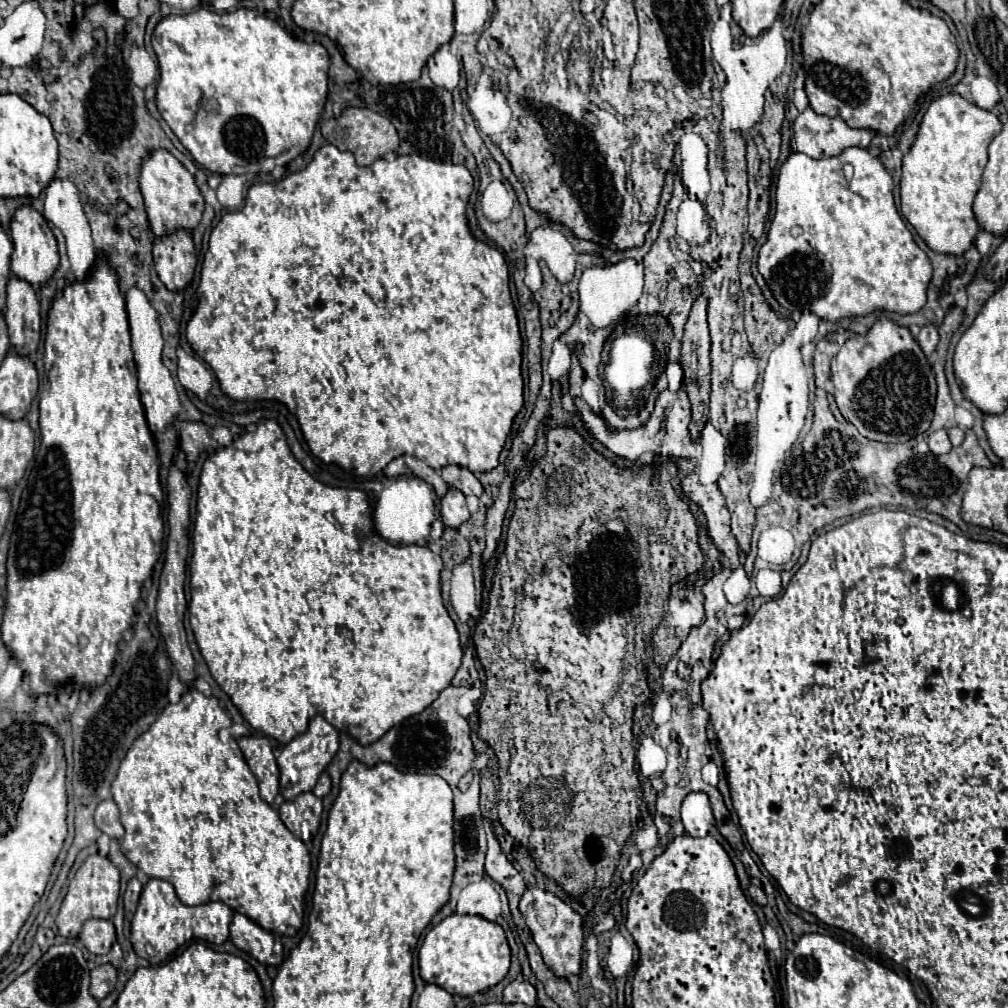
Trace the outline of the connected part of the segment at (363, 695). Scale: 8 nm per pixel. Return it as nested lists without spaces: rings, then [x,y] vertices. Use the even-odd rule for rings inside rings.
[[[261,419],[255,431],[241,435],[229,447],[221,447],[207,457],[199,479],[197,517],[191,542],[189,623],[195,633],[199,651],[207,661],[213,679],[231,697],[245,721],[249,721],[253,729],[277,739],[279,743],[289,743],[299,733],[305,733],[309,719],[323,715],[335,729],[357,737],[361,745],[369,745],[387,733],[393,725],[399,725],[403,719],[421,713],[427,705],[431,705],[451,683],[455,671],[461,665],[463,649],[459,643],[459,633],[441,599],[441,557],[433,555],[433,551],[427,547],[389,545],[381,541],[371,529],[371,505],[367,495],[359,489],[329,487],[311,477],[291,455],[283,429],[275,419]]]

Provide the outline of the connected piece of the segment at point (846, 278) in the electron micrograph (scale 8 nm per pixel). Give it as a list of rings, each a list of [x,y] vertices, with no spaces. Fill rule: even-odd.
[[[811,107],[793,121],[791,149],[801,153],[791,153],[779,169],[775,195],[777,213],[757,263],[775,299],[789,311],[809,309],[821,319],[839,321],[851,315],[869,315],[877,309],[917,313],[927,301],[927,285],[931,281],[929,257],[913,241],[911,231],[897,213],[891,175],[883,163],[867,151],[871,137],[873,133],[869,129],[853,129],[841,117],[817,115]],[[845,163],[853,165],[851,181],[843,175]]]

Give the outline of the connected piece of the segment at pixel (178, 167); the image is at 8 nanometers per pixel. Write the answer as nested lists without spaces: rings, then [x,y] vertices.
[[[155,149],[143,159],[139,189],[141,189],[143,201],[145,201],[145,211],[147,211],[151,229],[157,237],[167,235],[175,229],[193,231],[197,227],[197,223],[201,221],[203,195],[197,189],[193,175],[167,149]]]

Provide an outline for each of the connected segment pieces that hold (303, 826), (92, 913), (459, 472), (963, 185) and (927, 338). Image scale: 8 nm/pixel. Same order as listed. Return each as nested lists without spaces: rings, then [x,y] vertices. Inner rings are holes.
[[[301,793],[293,801],[285,801],[279,813],[281,821],[295,837],[309,841],[319,831],[323,805],[321,799],[315,797],[313,793]]]
[[[99,853],[89,855],[87,861],[79,867],[75,877],[69,883],[67,895],[63,899],[63,905],[57,915],[57,931],[65,939],[73,939],[81,933],[81,927],[87,919],[111,919],[117,911],[117,899],[119,899],[119,869]]]
[[[445,465],[441,469],[441,477],[445,479],[447,485],[457,487],[463,495],[481,495],[483,493],[483,485],[479,483],[479,479],[465,467],[459,465]]]
[[[957,93],[939,95],[929,103],[921,119],[915,143],[911,145],[909,153],[903,157],[903,177],[899,186],[901,213],[917,229],[921,239],[937,253],[963,255],[973,245],[979,225],[971,211],[971,203],[981,187],[981,175],[987,163],[987,147],[999,131],[1001,131],[1001,121],[997,119],[997,115],[977,107],[975,103],[969,103]]]
[[[929,323],[929,325],[923,325],[917,341],[919,341],[921,349],[925,351],[925,355],[929,355],[929,353],[937,347],[937,341],[939,341],[939,331],[937,331],[937,327],[931,325],[931,323]]]

